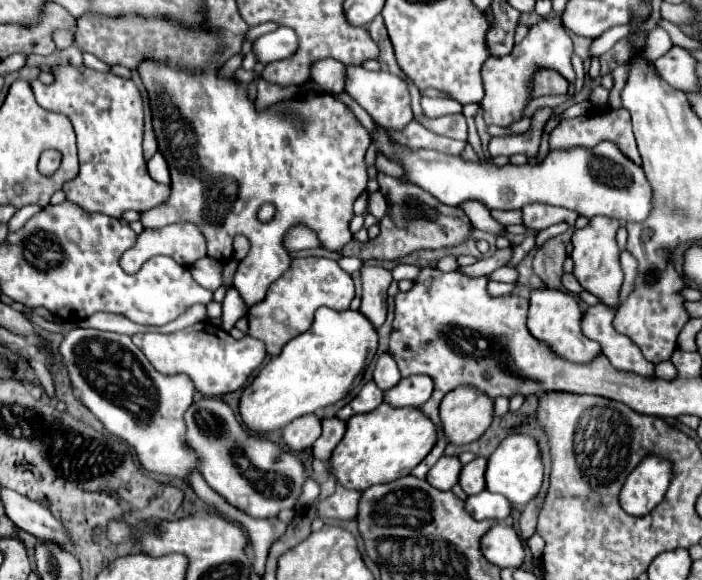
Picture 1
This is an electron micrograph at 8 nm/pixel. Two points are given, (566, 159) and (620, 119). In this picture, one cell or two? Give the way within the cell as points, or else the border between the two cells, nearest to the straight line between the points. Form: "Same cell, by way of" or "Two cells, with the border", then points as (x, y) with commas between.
Two cells, with the border (549, 151), (569, 150), (575, 147), (592, 149), (600, 144), (600, 142), (610, 141), (631, 161)

